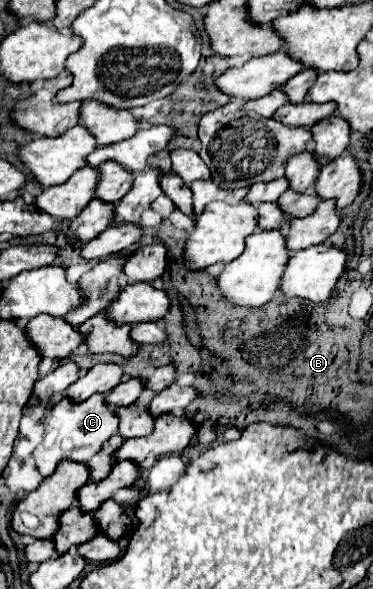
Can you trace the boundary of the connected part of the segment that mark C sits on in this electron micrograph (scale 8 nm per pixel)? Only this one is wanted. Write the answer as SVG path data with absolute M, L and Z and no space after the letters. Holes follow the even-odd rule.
M94 394L86 402L72 404L70 400L58 402L50 416L46 418L46 430L42 436L42 442L32 452L32 458L36 462L36 468L42 476L48 476L54 472L58 462L72 460L72 462L86 462L92 458L100 446L114 436L118 430L118 416L104 404L104 394ZM72 438L78 438L78 442L72 442Z

